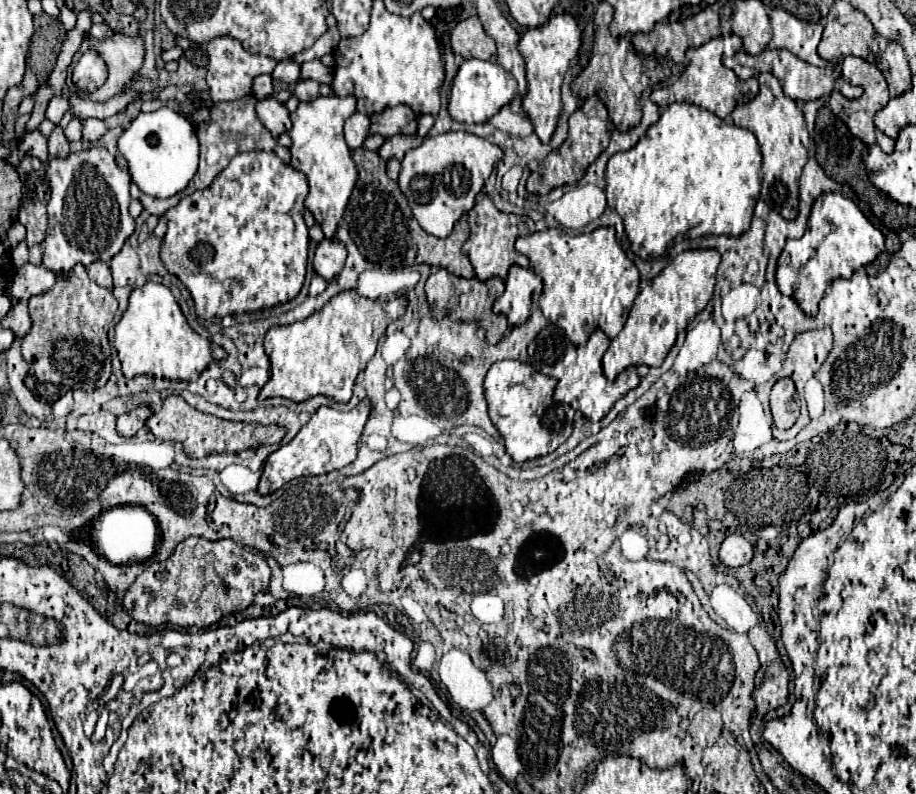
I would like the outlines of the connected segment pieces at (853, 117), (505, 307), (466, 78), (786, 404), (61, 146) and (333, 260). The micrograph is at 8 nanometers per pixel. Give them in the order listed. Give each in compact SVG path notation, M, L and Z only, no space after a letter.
M860 57L844 59L842 77L852 85L864 87L862 97L850 101L852 109L848 109L850 119L846 121L846 125L854 137L864 141L866 145L874 145L876 143L876 137L874 137L876 127L872 123L872 117L876 115L876 111L886 107L886 103L890 99L886 79L876 65L868 63Z
M512 265L508 269L506 291L496 299L492 311L494 313L504 313L510 327L526 323L528 317L530 317L534 287L542 287L540 277L532 269Z
M466 59L460 65L452 83L448 113L454 121L460 121L460 123L486 123L504 105L510 105L514 97L518 97L518 85L510 71L506 71L504 67L492 61Z
M780 379L770 393L770 409L778 429L790 429L800 415L800 399L792 379Z
M56 127L54 133L48 137L48 149L50 149L50 159L66 159L68 157L70 147L68 147L68 141L60 127Z
M324 239L316 247L312 263L314 263L314 271L324 281L332 281L342 271L344 261L346 261L346 249L344 249L344 245L340 241Z

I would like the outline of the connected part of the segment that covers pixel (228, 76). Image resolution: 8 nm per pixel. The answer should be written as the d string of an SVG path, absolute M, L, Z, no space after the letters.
M222 35L222 37L214 37L206 43L206 51L208 51L208 75L206 75L206 81L208 81L208 87L210 87L210 99L214 103L218 101L230 101L230 99L240 99L244 95L250 95L252 93L252 81L256 75L260 73L272 73L274 67L276 67L276 59L272 57L264 57L264 55L252 55L248 51L244 51L244 47L228 37L228 35Z

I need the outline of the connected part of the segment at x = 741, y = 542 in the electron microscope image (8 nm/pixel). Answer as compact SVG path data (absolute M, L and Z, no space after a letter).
M730 535L724 539L718 557L726 567L746 565L752 559L752 545L742 535Z

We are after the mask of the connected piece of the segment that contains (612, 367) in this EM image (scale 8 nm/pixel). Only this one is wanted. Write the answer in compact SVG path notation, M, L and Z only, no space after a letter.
M696 249L680 253L660 275L650 281L650 287L644 287L628 315L628 321L618 337L610 341L610 347L604 355L604 375L612 381L624 369L648 365L660 367L666 359L670 347L676 341L680 329L686 329L686 323L692 321L712 299L716 283L716 267L720 263L718 251Z

